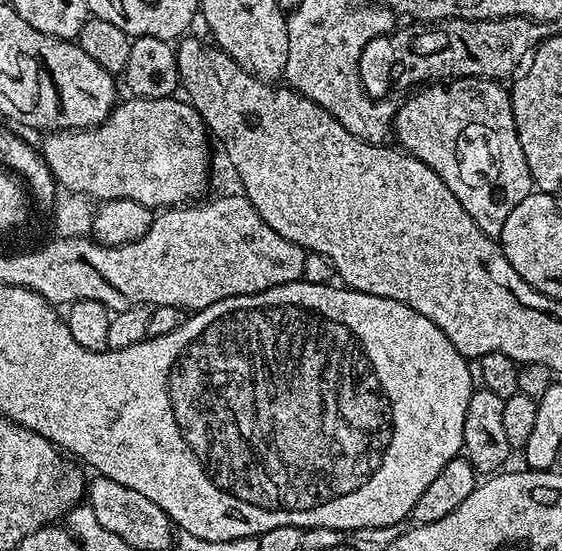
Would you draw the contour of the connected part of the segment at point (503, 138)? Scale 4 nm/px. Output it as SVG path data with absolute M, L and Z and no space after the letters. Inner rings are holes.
M463 78L445 86L426 86L415 92L418 93L408 97L406 104L397 105L392 121L393 139L399 140L401 151L424 162L441 178L485 236L501 237L508 214L512 214L534 188L528 162L524 162L524 150L520 150L509 91L497 80Z

